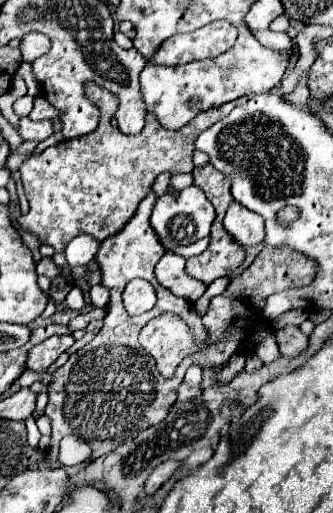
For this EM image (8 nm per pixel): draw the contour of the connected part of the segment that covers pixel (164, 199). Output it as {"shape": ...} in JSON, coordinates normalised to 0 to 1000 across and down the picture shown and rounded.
{"shape":[[[571,361],[547,372],[529,372],[523,365],[505,365],[505,372],[492,380],[480,380],[462,396],[450,439],[468,450],[486,481],[492,485],[523,485],[535,478],[565,478],[565,474],[583,474],[607,462],[625,462],[643,423],[649,423],[643,404],[619,388],[607,368],[595,368],[589,361]]]}

